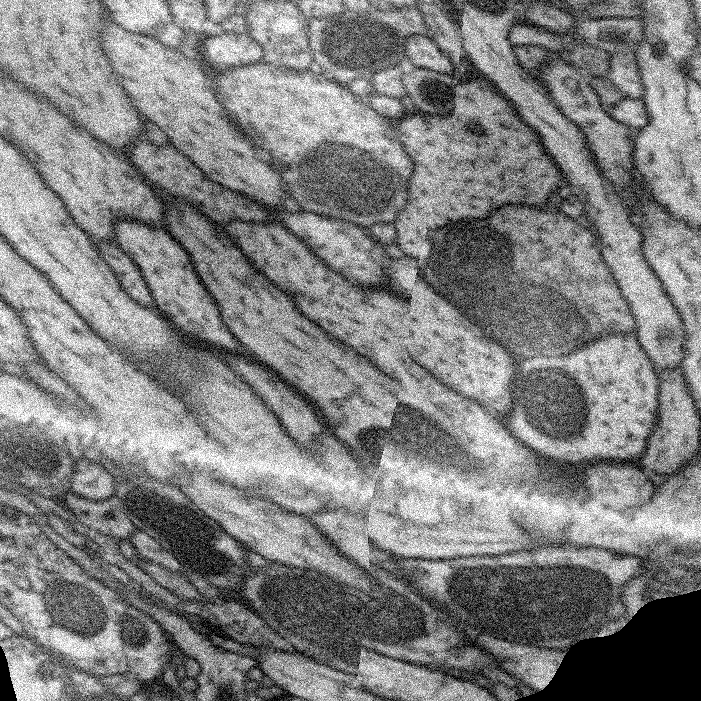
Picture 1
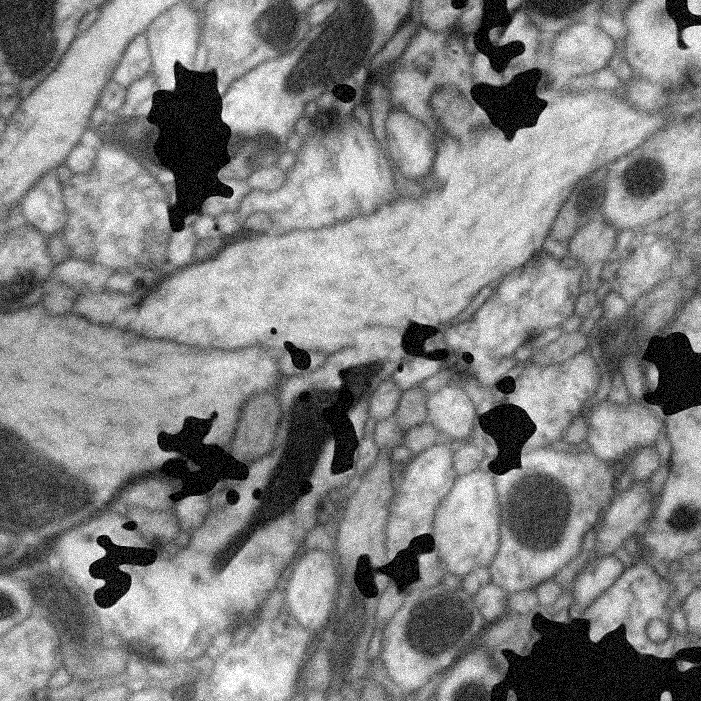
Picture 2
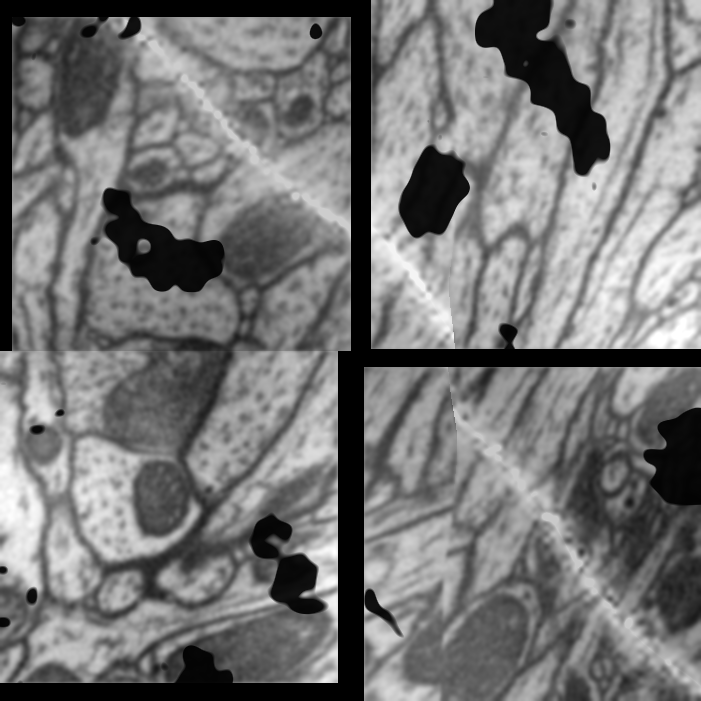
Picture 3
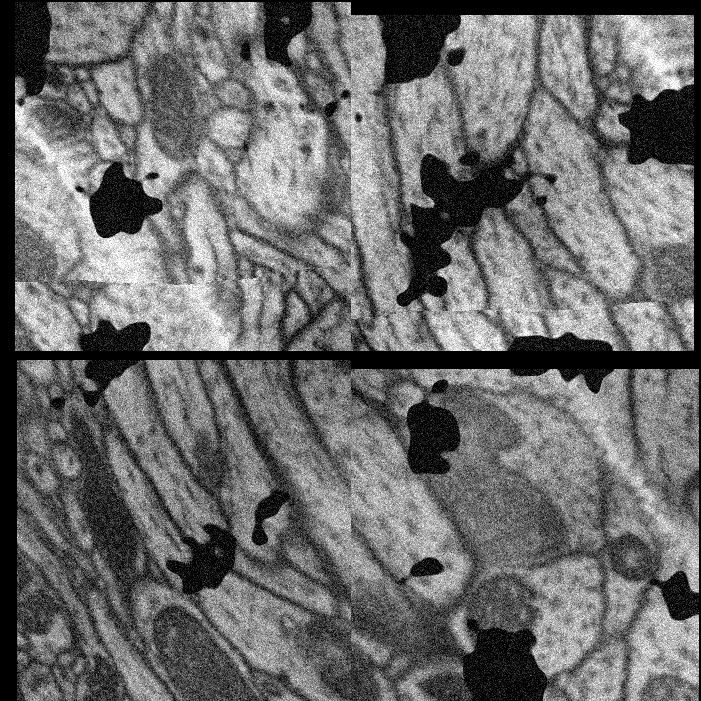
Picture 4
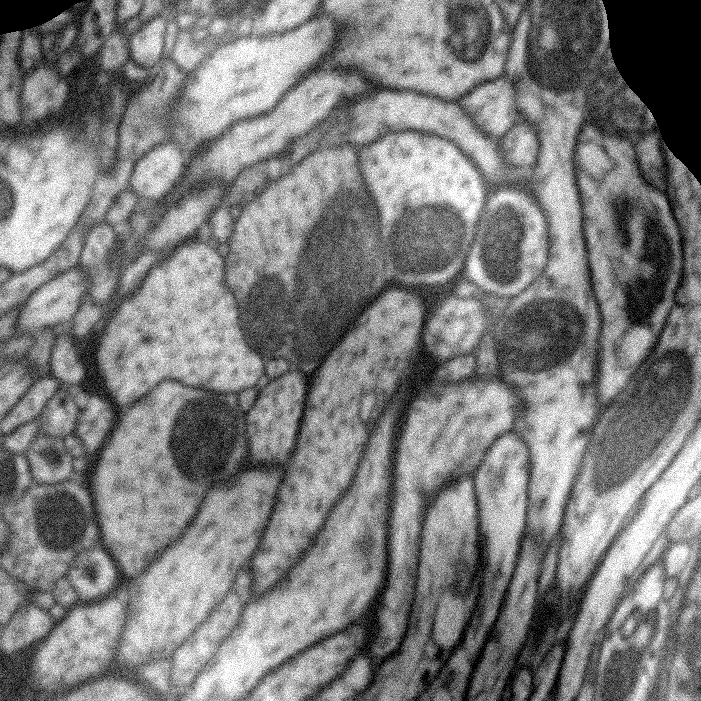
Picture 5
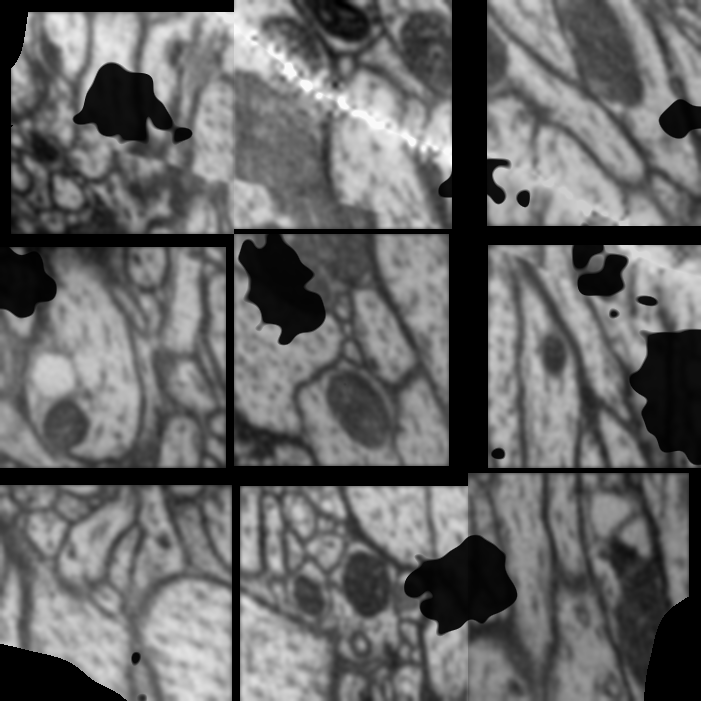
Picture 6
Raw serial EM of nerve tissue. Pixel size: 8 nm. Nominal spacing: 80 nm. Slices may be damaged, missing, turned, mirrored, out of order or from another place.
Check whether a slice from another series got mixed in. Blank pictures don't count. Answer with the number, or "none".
2

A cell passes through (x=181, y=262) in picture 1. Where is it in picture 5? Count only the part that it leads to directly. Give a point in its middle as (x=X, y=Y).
(x=295, y=681)

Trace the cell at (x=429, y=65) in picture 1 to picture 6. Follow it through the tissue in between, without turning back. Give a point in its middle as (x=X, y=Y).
(x=273, y=525)

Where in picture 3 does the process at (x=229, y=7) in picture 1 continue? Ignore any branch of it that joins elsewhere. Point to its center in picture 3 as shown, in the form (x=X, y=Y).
(x=336, y=41)

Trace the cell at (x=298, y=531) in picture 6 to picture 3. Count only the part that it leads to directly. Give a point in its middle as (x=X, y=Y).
(x=197, y=149)

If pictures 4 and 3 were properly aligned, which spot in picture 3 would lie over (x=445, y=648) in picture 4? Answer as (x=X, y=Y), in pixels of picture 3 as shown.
(x=205, y=527)

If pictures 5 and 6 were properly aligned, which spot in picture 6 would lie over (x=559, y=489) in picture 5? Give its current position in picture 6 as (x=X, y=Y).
(x=609, y=134)

